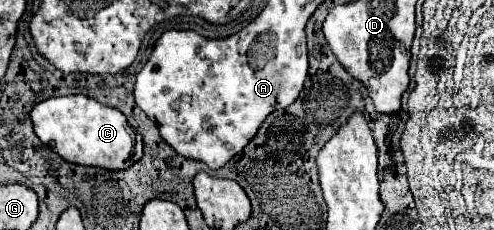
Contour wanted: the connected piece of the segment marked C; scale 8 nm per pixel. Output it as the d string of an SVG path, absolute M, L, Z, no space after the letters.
M85 95L51 97L37 103L31 111L31 123L41 143L53 149L67 163L121 171L137 163L143 155L141 135L127 123L125 115L119 109Z

